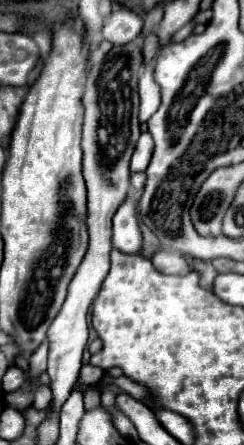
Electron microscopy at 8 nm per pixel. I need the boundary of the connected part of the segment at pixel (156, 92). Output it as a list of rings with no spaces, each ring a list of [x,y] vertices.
[[[148,62],[146,68],[144,68],[144,74],[140,78],[140,122],[146,122],[160,106],[160,86],[156,84],[152,72],[154,72],[154,64]]]

